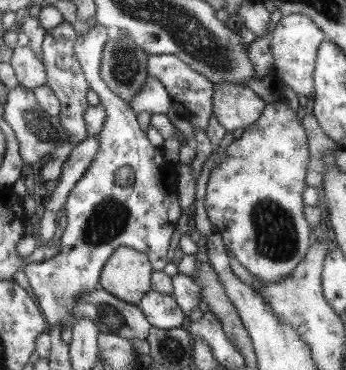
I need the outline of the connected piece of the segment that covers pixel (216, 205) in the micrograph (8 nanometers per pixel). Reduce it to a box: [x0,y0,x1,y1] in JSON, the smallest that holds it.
[205,103,310,282]

